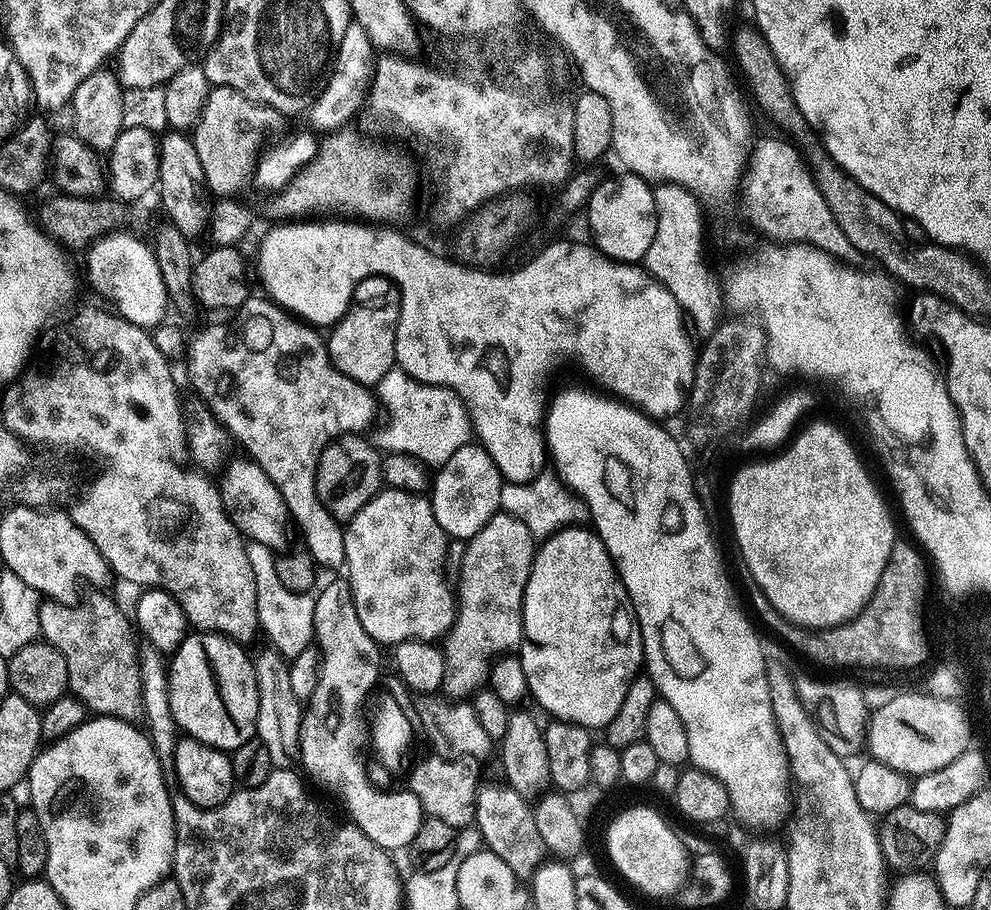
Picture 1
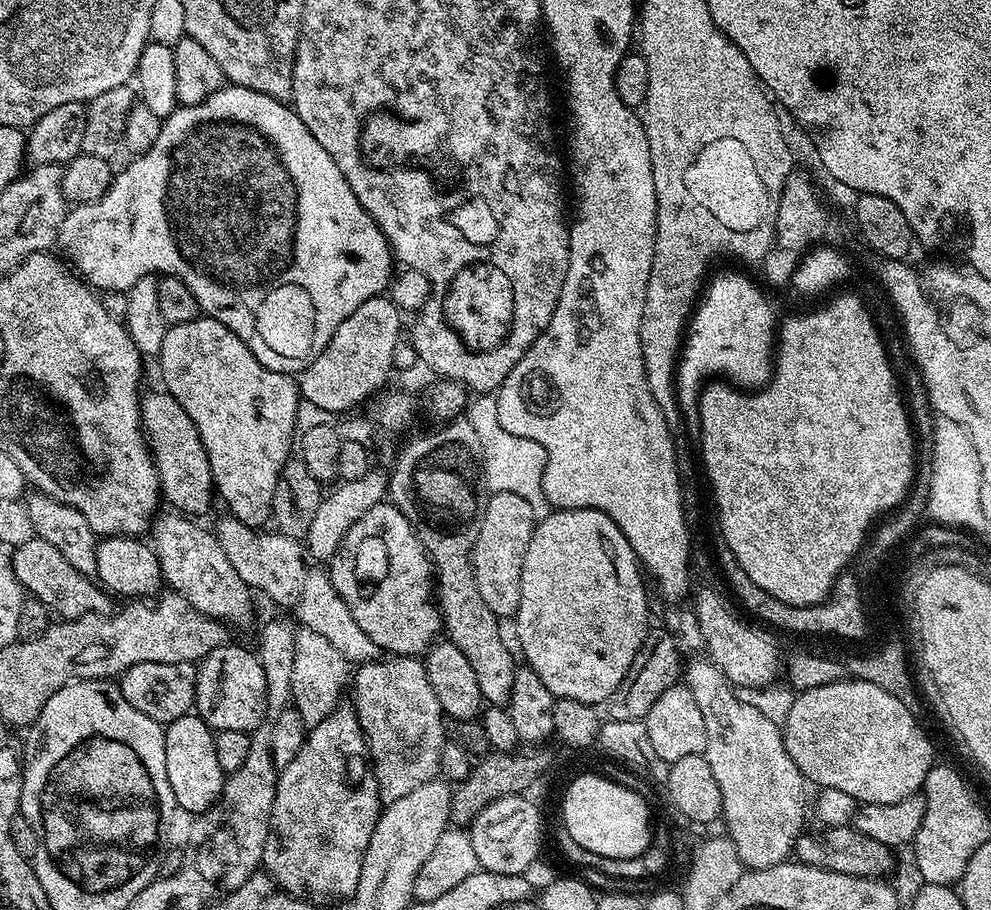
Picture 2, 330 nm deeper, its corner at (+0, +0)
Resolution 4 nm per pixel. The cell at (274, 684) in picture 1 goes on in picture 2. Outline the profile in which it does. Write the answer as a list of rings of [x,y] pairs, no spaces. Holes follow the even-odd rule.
[[[161,511],[150,525],[150,543],[156,549],[163,583],[171,591],[179,592],[180,596],[186,598],[186,602],[190,602],[190,606],[194,606],[194,610],[198,610],[203,616],[211,616],[228,626],[250,623],[253,589],[249,588],[246,582],[242,582],[238,570],[234,570],[234,566],[230,564],[230,558],[226,558],[226,550],[222,550],[215,531],[208,529],[207,532],[202,525],[196,524],[200,522],[185,516],[183,512],[167,511]]]

